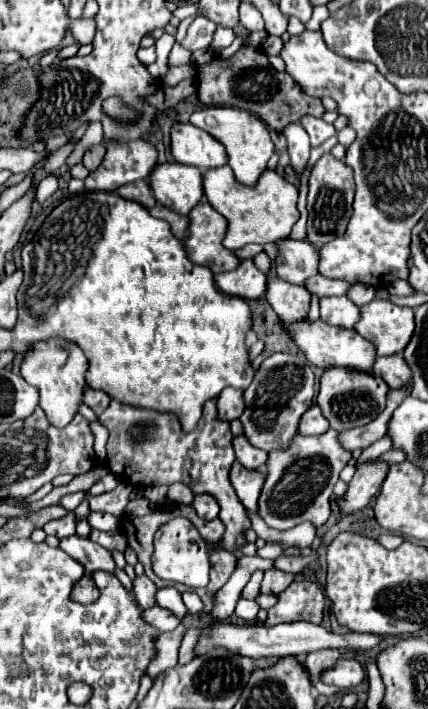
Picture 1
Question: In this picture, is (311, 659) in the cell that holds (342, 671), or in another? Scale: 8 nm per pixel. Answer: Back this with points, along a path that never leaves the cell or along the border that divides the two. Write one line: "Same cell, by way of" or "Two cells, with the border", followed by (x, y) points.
Two cells, with the border (318, 680), (321, 677), (321, 672), (335, 665), (335, 662), (341, 658)

